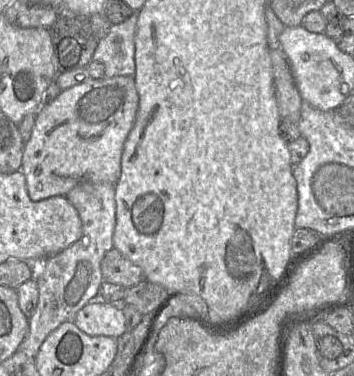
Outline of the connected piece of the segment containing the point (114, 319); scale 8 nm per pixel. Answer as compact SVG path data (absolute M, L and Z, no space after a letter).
M109 302L88 303L77 312L74 323L91 336L118 338L127 330L121 305Z

